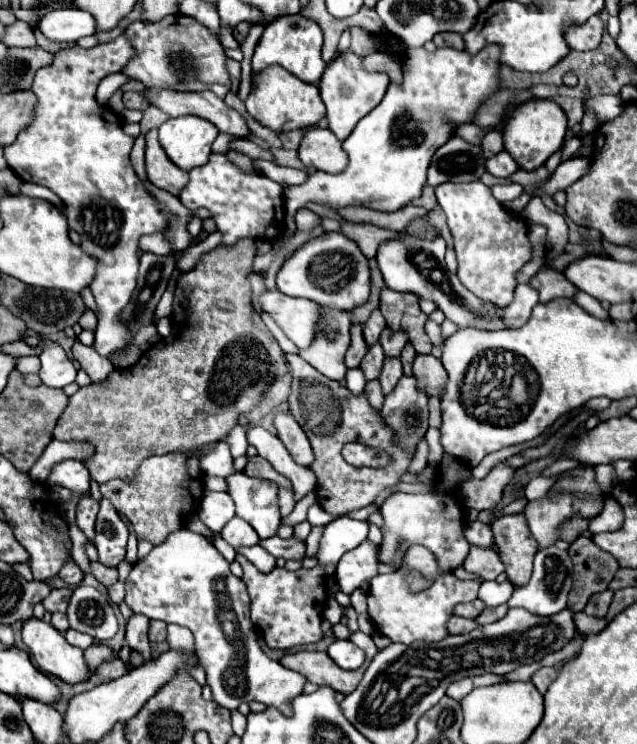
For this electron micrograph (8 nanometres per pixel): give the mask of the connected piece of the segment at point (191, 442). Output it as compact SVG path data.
M247 237L247 239L239 239L235 245L219 245L213 251L205 253L197 261L197 265L191 271L181 273L181 277L177 281L175 301L173 301L173 315L171 315L171 325L173 325L171 335L167 339L161 339L157 345L149 347L149 350L141 355L141 359L135 365L131 365L127 369L115 369L113 373L109 373L109 377L103 383L99 381L99 383L85 385L85 387L81 387L77 393L73 393L69 397L69 405L67 405L67 409L63 411L63 415L57 421L55 439L67 441L67 443L89 443L89 445L95 447L95 453L91 457L87 457L83 463L89 469L91 479L95 479L99 485L103 485L107 481L113 481L113 479L121 479L121 481L135 479L139 463L143 459L151 457L151 455L165 455L169 451L193 451L195 447L209 445L213 441L225 439L231 433L231 429L235 425L239 425L239 417L243 413L249 413L253 407L259 405L259 401L263 399L263 395L269 389L269 385L275 379L281 379L287 373L289 363L285 359L285 351L279 347L279 343L275 341L275 337L271 335L271 331L263 323L255 323L255 317L259 317L259 313L255 313L255 309L251 307L251 283L249 283L249 275L253 273L255 249L257 249L257 239L249 239Z

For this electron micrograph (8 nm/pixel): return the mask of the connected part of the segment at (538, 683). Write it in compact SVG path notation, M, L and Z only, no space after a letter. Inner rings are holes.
M541 667L541 669L531 677L531 683L539 689L539 693L545 693L547 687L555 681L555 677L557 677L555 667Z

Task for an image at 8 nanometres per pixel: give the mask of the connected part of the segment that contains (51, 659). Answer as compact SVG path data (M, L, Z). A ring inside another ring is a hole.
M27 619L23 623L23 643L29 647L37 667L67 683L79 683L89 677L83 651L69 645L61 631L43 619Z

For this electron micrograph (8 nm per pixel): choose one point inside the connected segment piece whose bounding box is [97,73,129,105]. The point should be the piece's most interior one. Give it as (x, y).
(111, 82)

